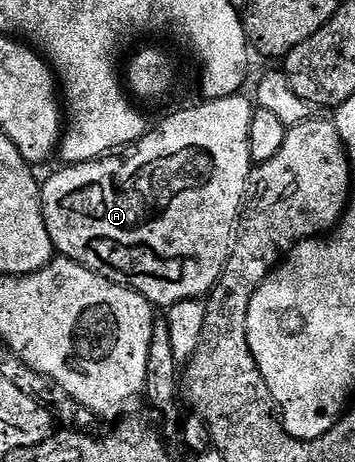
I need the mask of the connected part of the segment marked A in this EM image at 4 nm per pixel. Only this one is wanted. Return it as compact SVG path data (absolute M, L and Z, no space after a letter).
M240 93L222 99L201 101L198 107L189 107L186 111L177 111L174 115L167 116L154 131L153 128L146 130L144 137L124 153L91 163L62 166L60 168L62 171L57 171L49 180L44 180L41 183L41 208L47 225L47 233L51 237L54 248L64 258L74 259L87 269L107 277L107 281L138 291L144 299L149 300L158 308L168 309L177 302L186 302L188 299L200 300L208 296L216 287L221 274L224 273L225 264L228 263L235 246L235 232L238 230L239 220L243 215L243 204L246 202L247 192L251 187L251 172L255 167L251 146L255 103L252 98L244 99L244 97L245 95Z

